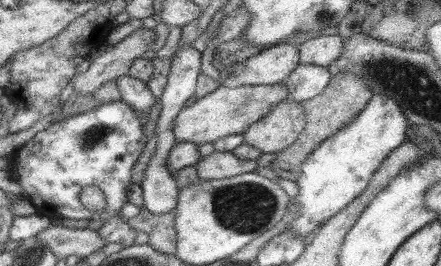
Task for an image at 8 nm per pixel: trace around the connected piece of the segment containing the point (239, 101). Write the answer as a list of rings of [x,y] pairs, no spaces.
[[[283,83],[273,85],[219,85],[207,95],[196,99],[191,105],[183,106],[172,121],[174,147],[164,157],[164,167],[173,175],[176,171],[195,165],[201,158],[197,147],[213,143],[228,136],[241,135],[252,123],[261,119],[276,103],[288,98]]]

